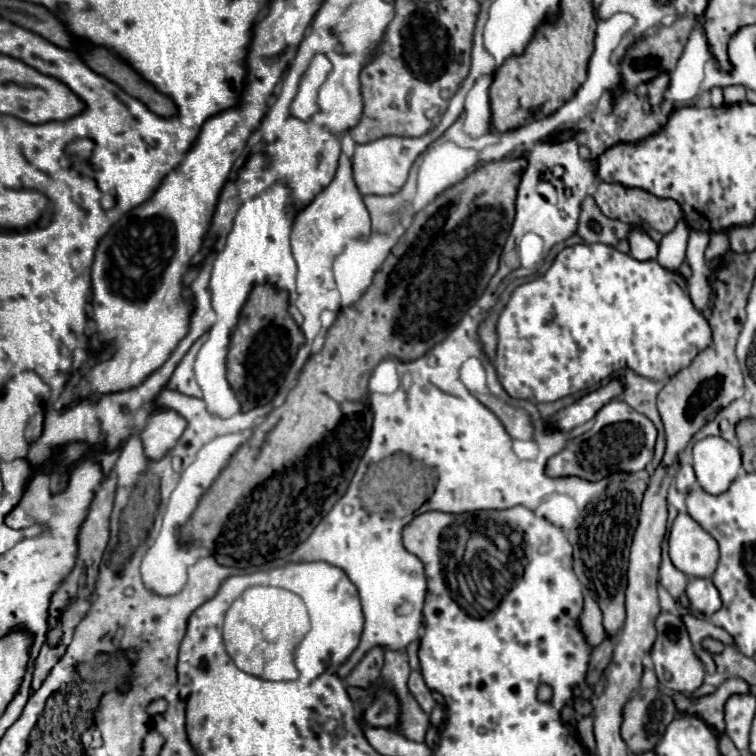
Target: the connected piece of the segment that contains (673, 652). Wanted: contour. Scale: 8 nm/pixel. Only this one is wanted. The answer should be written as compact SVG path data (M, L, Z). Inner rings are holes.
M662 612L656 618L656 632L658 632L658 636L656 636L656 642L650 650L650 656L652 656L660 686L674 690L674 692L682 692L682 694L696 692L704 680L704 666L692 652L692 644L690 644L690 638L688 638L688 632L686 632L682 620L674 614Z

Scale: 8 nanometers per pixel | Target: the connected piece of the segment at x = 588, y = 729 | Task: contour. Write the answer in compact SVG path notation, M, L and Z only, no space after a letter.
M584 716L580 722L578 722L578 734L580 734L580 740L584 744L586 750L594 752L596 750L596 744L594 744L594 732L592 732L592 716Z

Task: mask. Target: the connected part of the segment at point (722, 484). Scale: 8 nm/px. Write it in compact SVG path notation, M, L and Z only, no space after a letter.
M706 436L692 448L698 484L710 494L722 494L738 476L740 450L722 436Z

